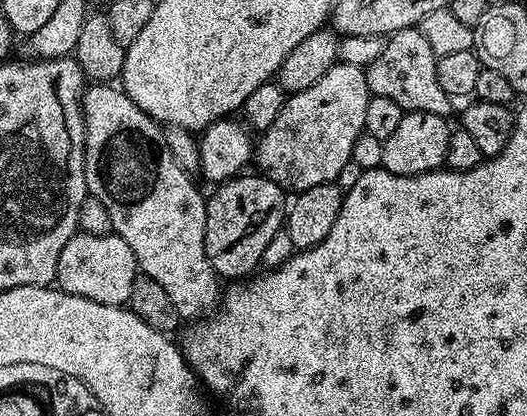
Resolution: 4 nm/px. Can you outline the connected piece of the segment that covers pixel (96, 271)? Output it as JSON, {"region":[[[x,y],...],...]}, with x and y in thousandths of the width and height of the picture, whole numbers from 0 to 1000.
{"region":[[[146,555],[118,594],[118,613],[110,613],[110,651],[104,683],[133,709],[148,709],[156,719],[171,719],[178,728],[241,736],[247,719],[247,690],[254,690],[254,671],[262,661],[262,639],[254,623],[254,603],[224,563],[171,565]]]}

